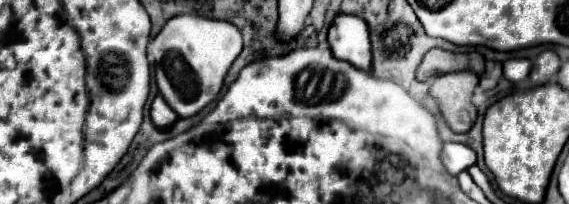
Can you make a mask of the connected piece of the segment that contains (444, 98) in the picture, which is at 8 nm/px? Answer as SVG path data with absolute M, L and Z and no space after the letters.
M452 72L434 78L430 96L438 102L440 114L454 132L468 132L476 120L472 92L478 86L474 72Z

